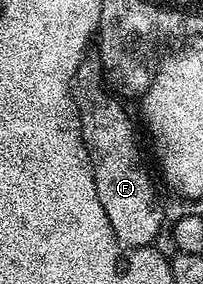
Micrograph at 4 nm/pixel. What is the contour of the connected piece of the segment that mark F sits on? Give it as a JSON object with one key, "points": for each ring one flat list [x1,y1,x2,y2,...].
{"points":[[88,51,75,75,75,97,81,122,82,140,86,144,93,170,94,186,114,236,124,247,150,247,165,219,157,202,155,186,139,154,133,124,106,86,106,74,98,51]]}

